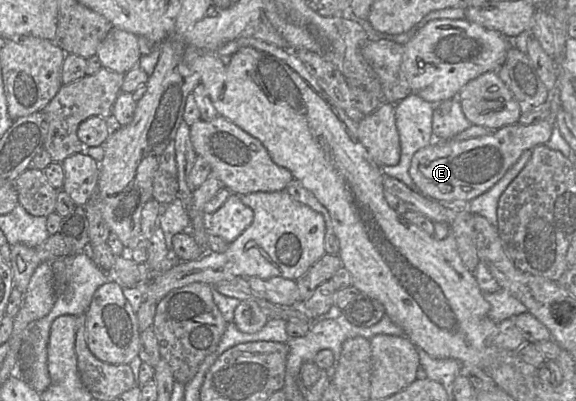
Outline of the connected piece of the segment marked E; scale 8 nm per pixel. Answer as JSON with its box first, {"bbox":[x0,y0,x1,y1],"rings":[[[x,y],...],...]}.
{"bbox":[409,119,552,203],"rings":[[[547,119],[536,124],[507,125],[492,135],[463,141],[434,140],[414,153],[409,167],[416,190],[440,203],[469,203],[493,187],[517,162],[525,150],[545,144],[551,137],[552,125]]]}

